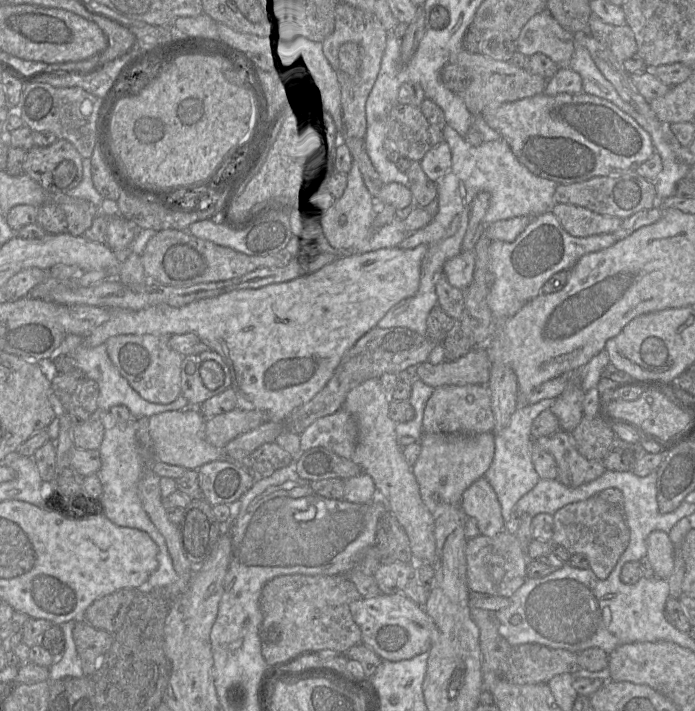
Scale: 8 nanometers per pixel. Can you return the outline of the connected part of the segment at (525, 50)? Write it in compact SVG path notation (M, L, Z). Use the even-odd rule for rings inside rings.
M545 10L524 25L516 46L517 51L526 57L542 53L559 67L567 67L574 53L575 40L573 34Z

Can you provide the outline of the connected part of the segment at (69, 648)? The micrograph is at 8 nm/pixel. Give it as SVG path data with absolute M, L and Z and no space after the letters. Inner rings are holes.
M72 620L59 625L65 636L65 649L56 659L56 662L49 667L49 682L55 682L67 677L84 677L81 660L73 638L73 629L76 623L77 620Z

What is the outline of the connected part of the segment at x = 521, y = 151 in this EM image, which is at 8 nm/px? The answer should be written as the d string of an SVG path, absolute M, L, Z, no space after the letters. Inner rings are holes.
M584 92L579 94L561 93L549 96L544 93L517 100L514 102L503 103L496 107L488 107L480 114L489 127L496 130L508 145L518 161L534 175L556 182L558 185L578 183L589 180L593 177L611 176L614 174L626 174L634 171L640 164L648 160L655 152L651 136L644 130L630 115L619 109L608 100L599 98Z

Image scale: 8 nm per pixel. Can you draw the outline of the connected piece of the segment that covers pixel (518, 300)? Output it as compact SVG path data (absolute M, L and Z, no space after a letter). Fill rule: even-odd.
M551 211L533 217L514 241L493 240L489 246L489 255L494 283L487 296L487 303L494 320L513 316L541 293L542 286L554 274L570 270L583 255L605 249L615 242L617 238L610 233L574 237L566 232Z

